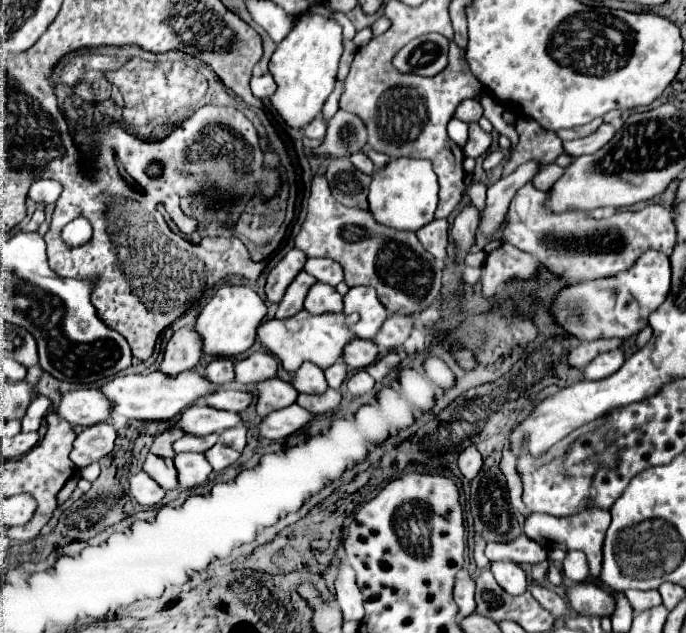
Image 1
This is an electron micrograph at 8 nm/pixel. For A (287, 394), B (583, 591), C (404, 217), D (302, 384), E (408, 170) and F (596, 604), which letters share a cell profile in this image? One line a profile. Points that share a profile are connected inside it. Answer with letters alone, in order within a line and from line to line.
A
B F
C E
D

